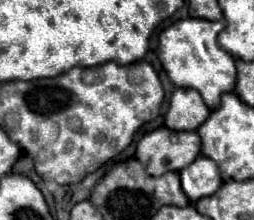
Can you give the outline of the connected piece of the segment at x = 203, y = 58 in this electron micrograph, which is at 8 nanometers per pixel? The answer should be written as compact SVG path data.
M186 18L168 26L160 32L160 48L158 58L168 72L174 86L196 88L208 108L216 108L220 104L220 96L224 92L232 92L236 84L236 64L234 58L218 46L218 34L226 26L224 20L206 20L206 18Z

